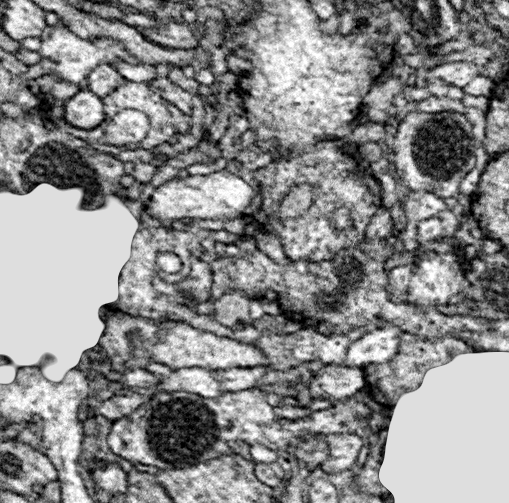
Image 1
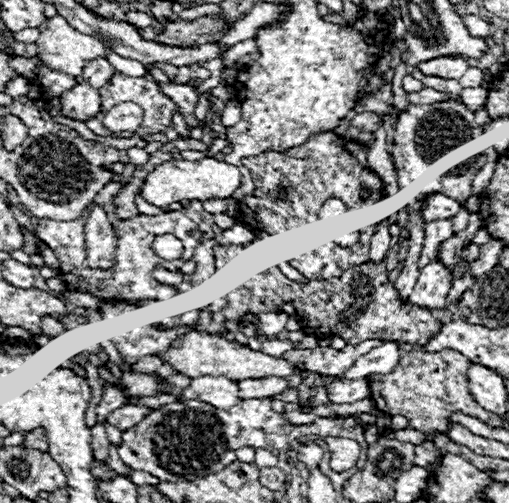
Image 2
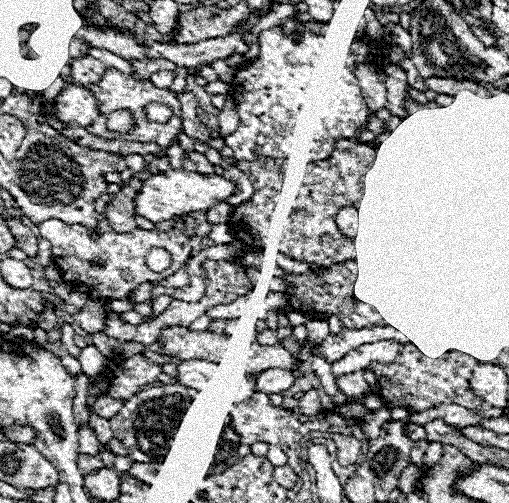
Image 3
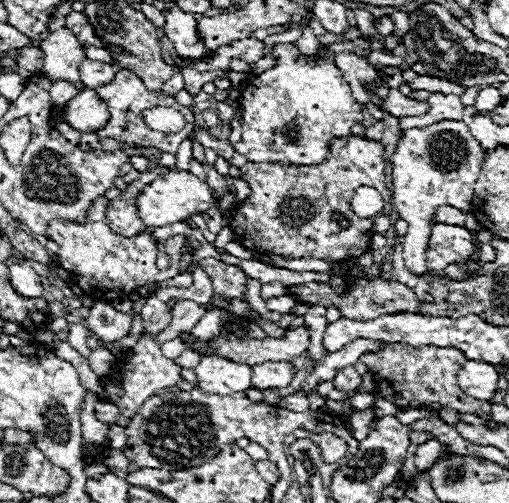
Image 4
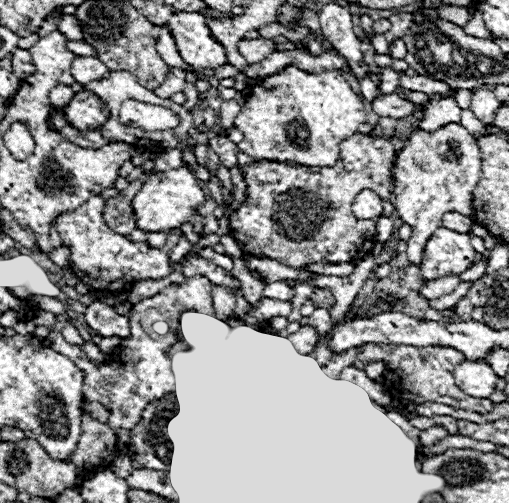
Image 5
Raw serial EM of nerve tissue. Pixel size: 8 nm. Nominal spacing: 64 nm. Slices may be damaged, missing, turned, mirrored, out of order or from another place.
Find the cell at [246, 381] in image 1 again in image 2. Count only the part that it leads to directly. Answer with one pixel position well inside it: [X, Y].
[251, 388]

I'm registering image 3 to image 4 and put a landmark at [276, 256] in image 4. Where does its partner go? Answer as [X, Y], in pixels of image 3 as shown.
[281, 260]

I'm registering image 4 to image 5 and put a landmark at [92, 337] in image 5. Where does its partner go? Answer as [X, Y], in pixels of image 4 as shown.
[95, 339]

